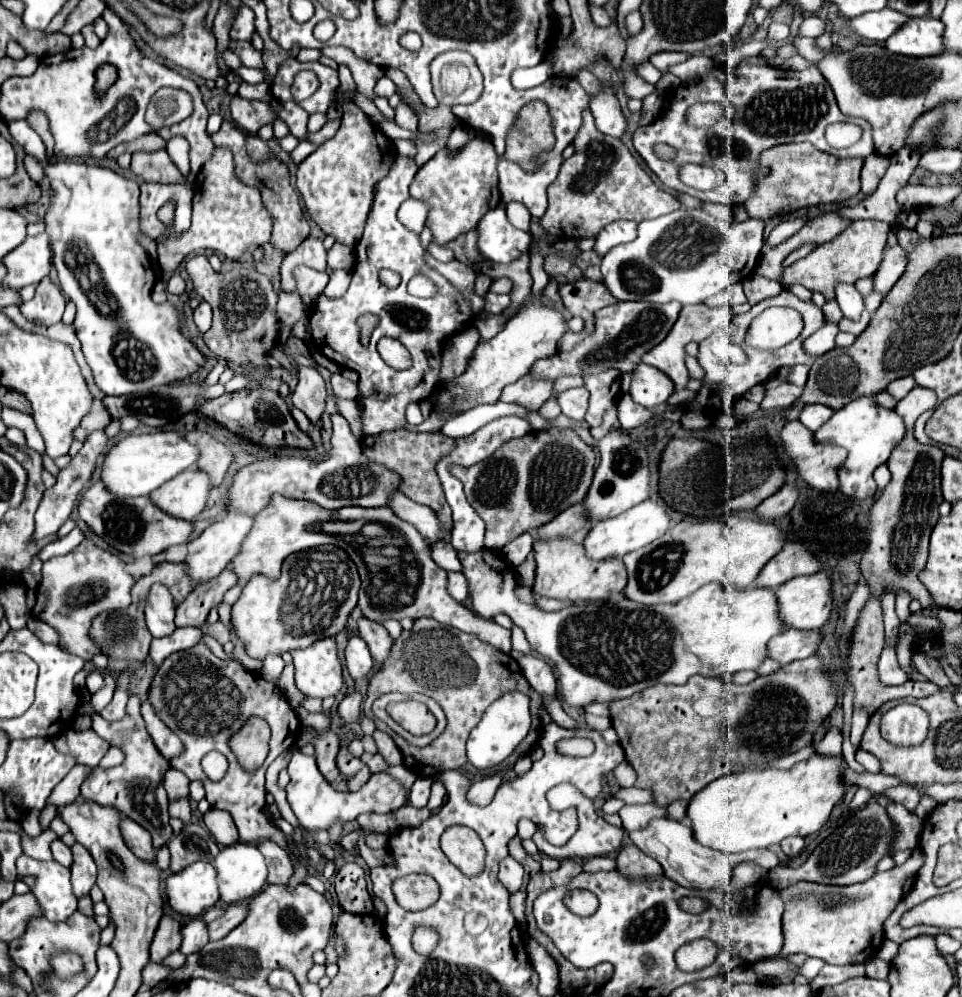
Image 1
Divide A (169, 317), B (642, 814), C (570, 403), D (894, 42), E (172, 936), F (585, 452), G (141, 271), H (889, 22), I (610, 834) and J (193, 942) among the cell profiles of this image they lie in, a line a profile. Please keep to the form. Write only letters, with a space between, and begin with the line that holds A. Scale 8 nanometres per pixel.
A G
B
C
D
E
F
H
I
J

